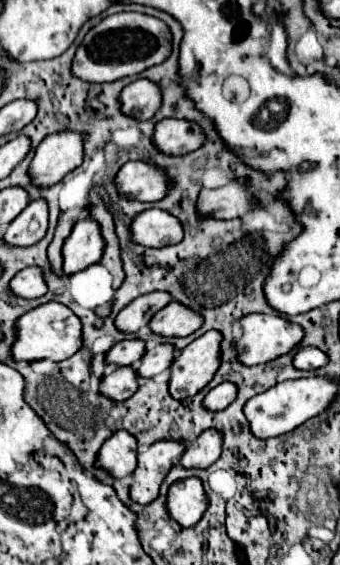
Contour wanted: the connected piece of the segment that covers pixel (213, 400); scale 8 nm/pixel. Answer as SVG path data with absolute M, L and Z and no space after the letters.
M229 381L217 385L215 389L211 389L205 399L203 399L203 407L209 409L209 411L221 411L225 409L227 405L231 405L231 401L235 399L235 393L237 393L237 387L231 385Z

